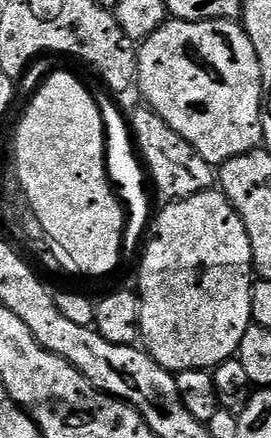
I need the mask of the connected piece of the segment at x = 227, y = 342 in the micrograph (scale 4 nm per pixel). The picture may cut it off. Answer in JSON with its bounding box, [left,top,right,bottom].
[135,190,254,374]

